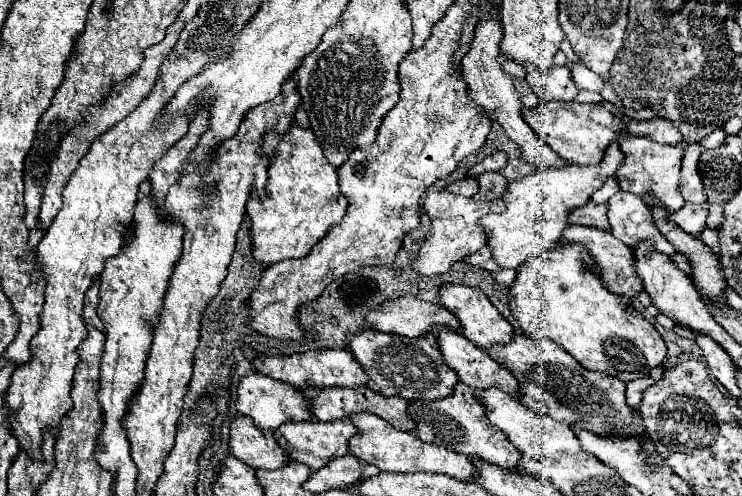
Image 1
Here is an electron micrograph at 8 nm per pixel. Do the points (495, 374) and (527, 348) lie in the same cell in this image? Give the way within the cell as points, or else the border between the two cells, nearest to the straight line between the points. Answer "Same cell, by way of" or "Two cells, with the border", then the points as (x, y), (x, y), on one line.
Two cells, with the border (488, 352), (488, 354), (499, 365), (506, 367), (515, 376), (515, 379), (517, 379), (517, 381), (519, 382), (519, 393), (521, 394), (521, 399)

